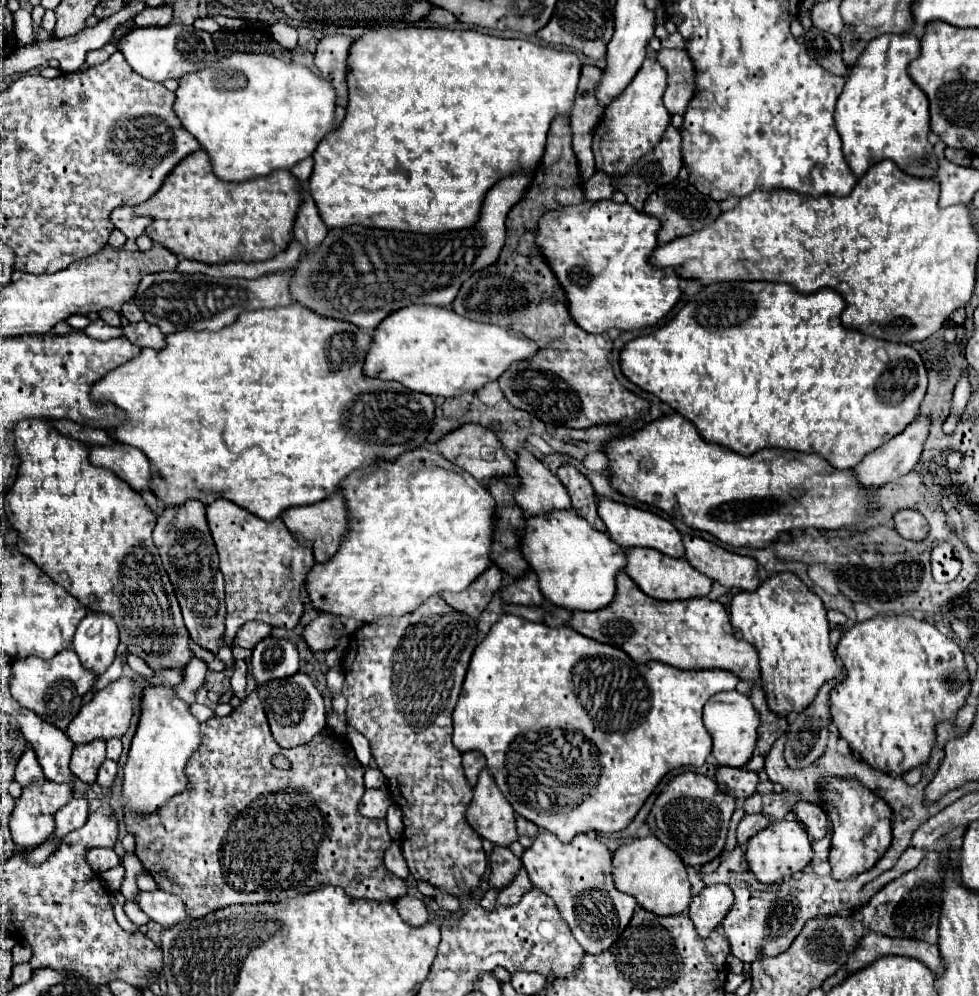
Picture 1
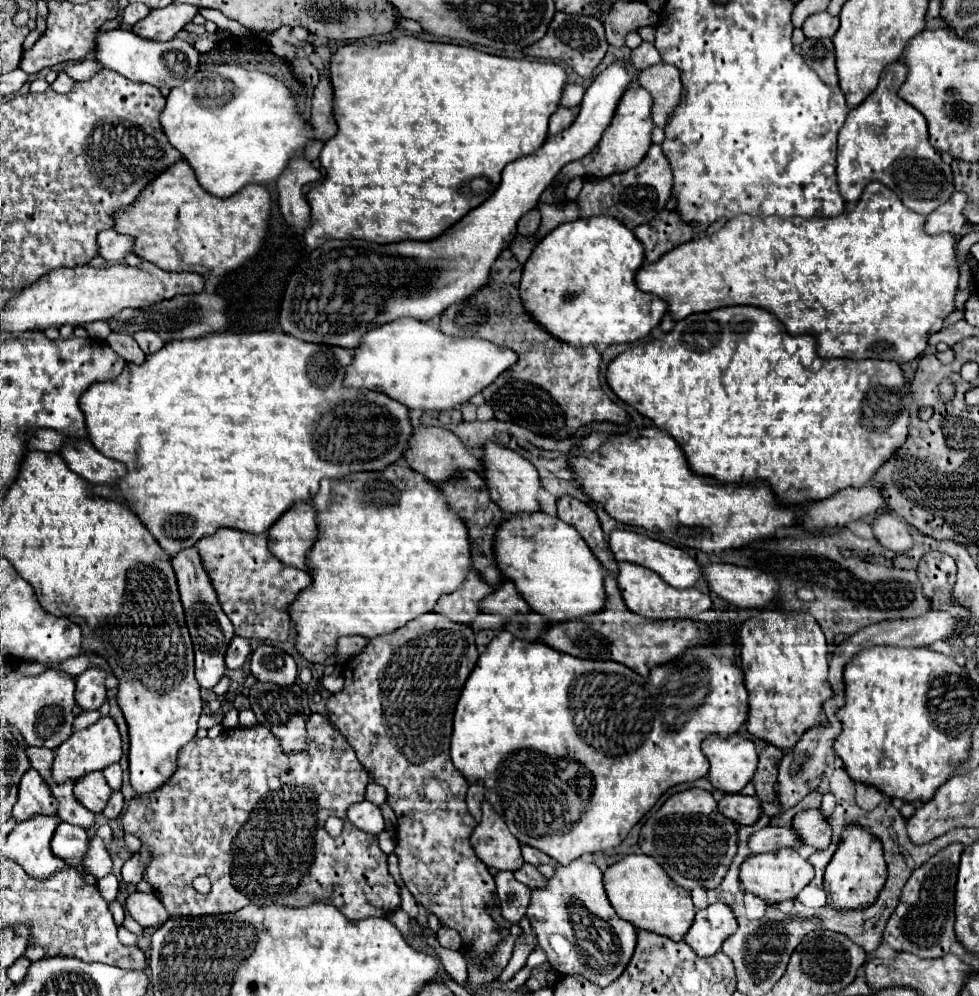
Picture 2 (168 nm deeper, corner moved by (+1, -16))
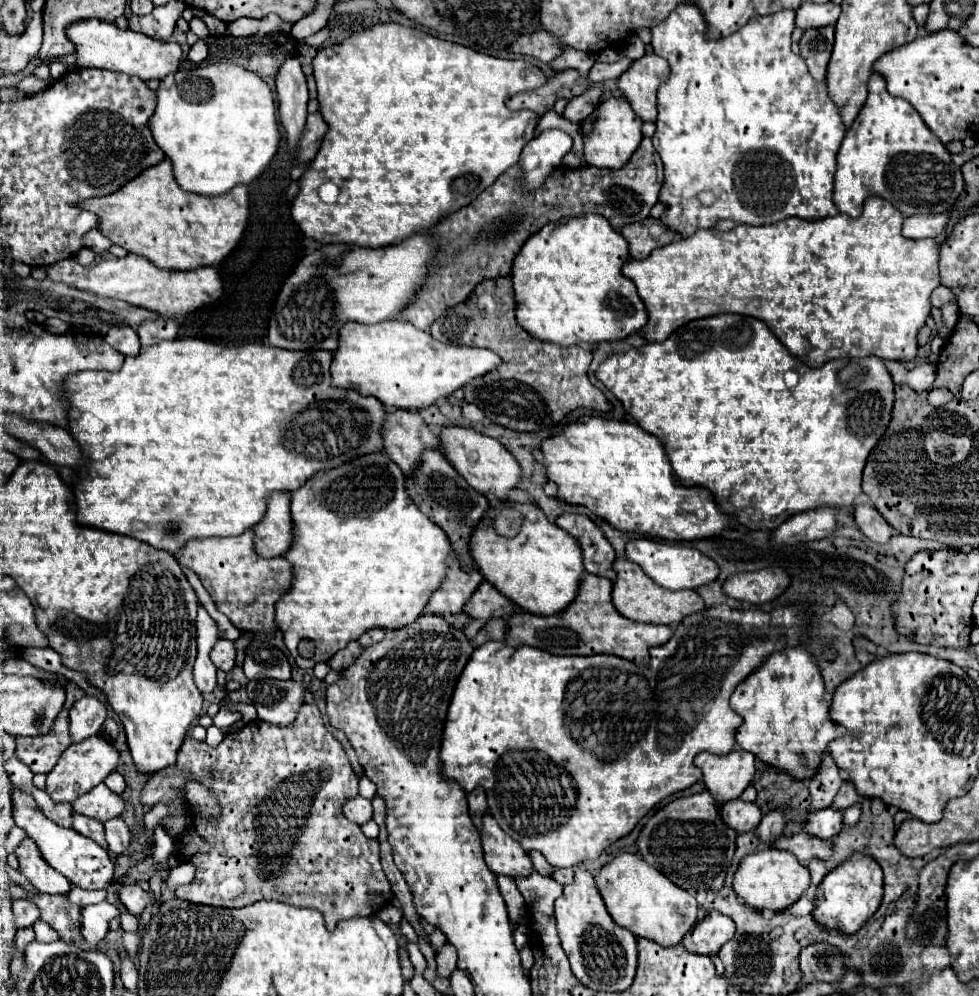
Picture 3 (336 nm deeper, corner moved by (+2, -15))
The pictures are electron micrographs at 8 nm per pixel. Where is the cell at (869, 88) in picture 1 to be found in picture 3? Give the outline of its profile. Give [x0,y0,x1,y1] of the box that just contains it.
[833,73,961,217]

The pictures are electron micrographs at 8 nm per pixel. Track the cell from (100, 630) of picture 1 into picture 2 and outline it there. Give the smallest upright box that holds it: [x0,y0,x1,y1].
[76,668,106,710]

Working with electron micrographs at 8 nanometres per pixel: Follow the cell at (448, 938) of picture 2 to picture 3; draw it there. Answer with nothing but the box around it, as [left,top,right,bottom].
[435,943,457,979]

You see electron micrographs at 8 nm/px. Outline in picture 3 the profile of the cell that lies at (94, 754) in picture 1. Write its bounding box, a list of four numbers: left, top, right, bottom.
[73,783,125,823]

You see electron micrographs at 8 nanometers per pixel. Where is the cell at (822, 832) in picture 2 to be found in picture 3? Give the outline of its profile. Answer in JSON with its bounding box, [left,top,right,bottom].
[803,807,843,841]

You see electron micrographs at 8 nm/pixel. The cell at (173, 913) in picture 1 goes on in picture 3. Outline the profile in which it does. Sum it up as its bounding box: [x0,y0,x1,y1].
[119,883,151,917]

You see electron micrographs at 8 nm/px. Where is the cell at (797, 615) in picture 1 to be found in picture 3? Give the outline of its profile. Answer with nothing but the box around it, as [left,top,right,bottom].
[730,645,843,779]

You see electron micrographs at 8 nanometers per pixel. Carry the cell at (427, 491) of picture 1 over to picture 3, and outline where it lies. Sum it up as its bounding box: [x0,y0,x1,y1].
[275,453,453,669]

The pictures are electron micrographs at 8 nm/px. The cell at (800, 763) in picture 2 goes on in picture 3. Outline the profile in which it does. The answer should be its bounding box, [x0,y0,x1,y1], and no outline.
[755,809,785,845]

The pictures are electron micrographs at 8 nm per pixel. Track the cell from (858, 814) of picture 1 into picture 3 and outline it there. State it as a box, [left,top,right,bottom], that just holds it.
[813,853,883,933]

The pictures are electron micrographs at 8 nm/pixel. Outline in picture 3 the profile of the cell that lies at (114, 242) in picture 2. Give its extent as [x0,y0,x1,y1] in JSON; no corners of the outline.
[85,229,111,255]

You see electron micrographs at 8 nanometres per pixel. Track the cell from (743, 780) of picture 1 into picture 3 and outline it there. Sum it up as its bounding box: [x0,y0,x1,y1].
[721,799,763,833]

